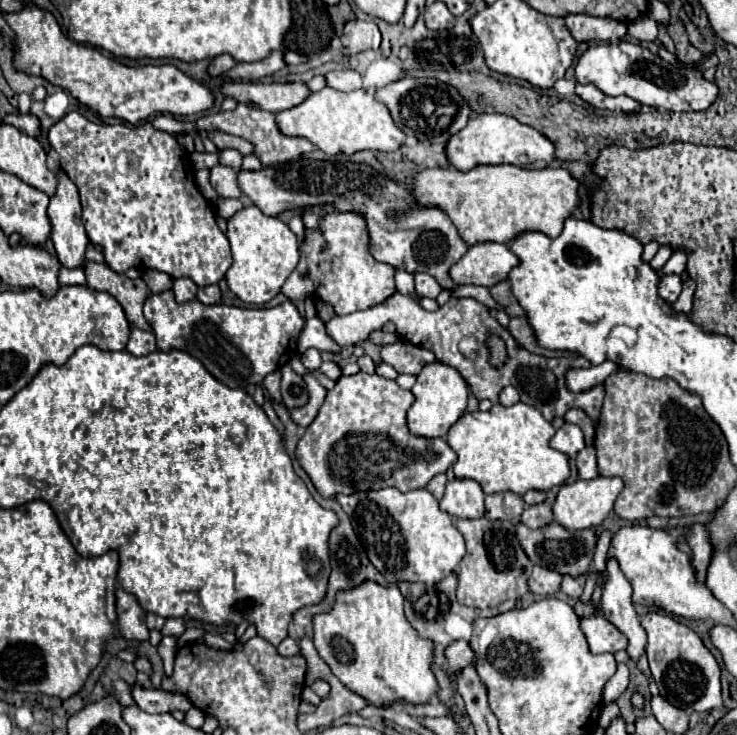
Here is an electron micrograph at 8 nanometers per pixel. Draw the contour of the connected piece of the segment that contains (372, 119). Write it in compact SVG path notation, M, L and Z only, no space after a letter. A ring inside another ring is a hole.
M325 86L305 102L277 114L277 126L287 136L303 136L325 154L355 154L359 150L393 152L405 142L405 134L395 126L391 112L375 100L375 88L339 92Z

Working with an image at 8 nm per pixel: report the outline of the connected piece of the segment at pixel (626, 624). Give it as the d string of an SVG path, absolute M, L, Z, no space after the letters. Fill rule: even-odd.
M615 558L607 560L605 572L607 572L607 580L605 580L603 598L601 598L603 616L629 638L627 652L631 660L639 660L639 656L645 652L647 634L641 628L639 616L631 602L631 584L619 570L619 564Z

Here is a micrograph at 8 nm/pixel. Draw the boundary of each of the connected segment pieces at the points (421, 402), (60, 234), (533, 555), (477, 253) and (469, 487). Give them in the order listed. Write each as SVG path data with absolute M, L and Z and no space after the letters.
M435 362L435 364L427 364L421 374L417 376L415 386L411 388L415 402L411 404L411 408L407 410L407 428L413 436L421 436L421 438L439 438L439 436L447 436L449 428L463 416L465 408L467 408L467 384L461 378L461 374L443 364L443 362Z
M59 170L59 186L49 202L49 218L53 224L51 240L57 250L57 258L65 268L83 268L85 250L89 246L89 236L81 222L81 204L77 186Z
M553 522L553 524L547 524L545 528L531 530L525 524L517 524L517 538L519 538L525 554L529 556L529 560L537 566L547 566L559 574L569 574L573 578L587 574L591 570L593 552L595 552L595 544L597 544L597 534L593 528L571 532L567 528L561 528L561 524Z
M481 242L467 250L467 254L451 266L451 278L457 284L477 284L491 288L507 280L509 272L519 264L517 256L507 244Z
M451 480L439 506L455 518L483 518L483 498L485 494L475 480Z

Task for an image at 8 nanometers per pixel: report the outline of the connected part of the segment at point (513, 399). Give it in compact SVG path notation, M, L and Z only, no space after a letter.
M507 386L507 388L501 392L501 396L499 396L499 402L501 402L503 406L517 404L517 402L519 402L519 391L515 390L514 386Z

